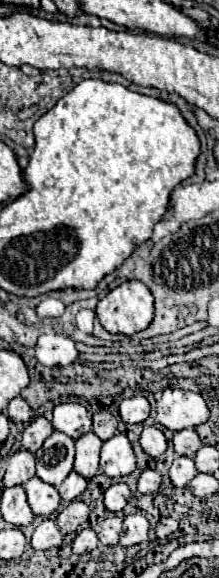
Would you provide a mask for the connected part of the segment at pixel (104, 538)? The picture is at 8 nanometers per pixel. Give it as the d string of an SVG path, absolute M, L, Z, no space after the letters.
M113 515L113 517L107 517L105 521L99 523L97 527L97 537L103 545L117 545L119 543L119 533L121 533L121 523L123 519Z

